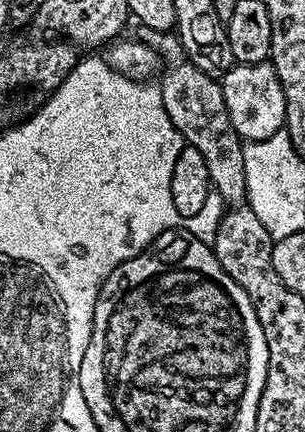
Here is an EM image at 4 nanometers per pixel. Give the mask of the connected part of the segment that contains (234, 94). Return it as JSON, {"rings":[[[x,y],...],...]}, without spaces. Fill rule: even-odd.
{"rings":[[[270,61],[249,64],[248,66],[236,64],[222,75],[221,85],[225,96],[225,108],[229,108],[229,120],[233,120],[233,128],[244,143],[269,140],[269,136],[284,129],[287,121],[287,109],[285,108],[287,92],[283,89],[283,81],[279,79],[278,69],[272,66]]]}

